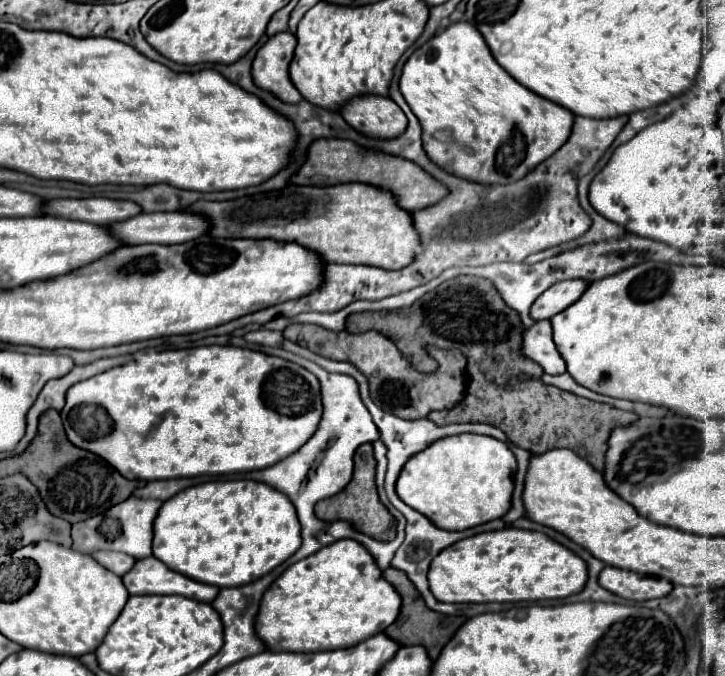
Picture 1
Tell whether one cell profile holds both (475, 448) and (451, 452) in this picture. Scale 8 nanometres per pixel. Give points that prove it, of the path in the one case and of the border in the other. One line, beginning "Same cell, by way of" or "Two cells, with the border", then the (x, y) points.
Same cell, by way of (463, 448)

